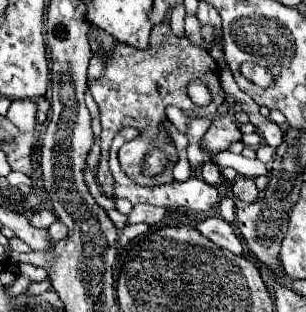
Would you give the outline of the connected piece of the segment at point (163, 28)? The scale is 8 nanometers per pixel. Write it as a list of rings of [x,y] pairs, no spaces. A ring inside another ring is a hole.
[[[155,25],[153,33],[151,33],[151,41],[147,49],[135,49],[129,45],[119,43],[115,47],[113,59],[107,61],[105,73],[99,81],[89,83],[91,95],[95,99],[95,103],[99,105],[101,111],[101,159],[99,159],[99,167],[97,167],[97,183],[101,185],[103,193],[111,197],[113,193],[113,175],[109,171],[109,147],[111,147],[111,139],[115,137],[115,133],[123,127],[137,127],[140,135],[124,144],[119,155],[128,155],[128,176],[137,184],[142,186],[155,186],[170,183],[173,178],[173,166],[179,161],[177,155],[177,147],[173,143],[173,139],[167,135],[165,129],[165,121],[167,121],[167,107],[179,107],[181,111],[193,111],[195,117],[215,117],[211,119],[211,125],[207,129],[207,135],[203,137],[201,147],[207,153],[217,153],[223,149],[229,149],[231,143],[240,141],[242,133],[237,127],[237,123],[229,117],[229,115],[219,115],[217,109],[223,105],[225,95],[223,89],[219,85],[219,67],[215,63],[215,59],[199,45],[195,45],[187,35],[175,35],[171,31],[171,25]],[[191,79],[201,79],[203,83],[209,85],[211,93],[213,93],[213,103],[209,107],[197,107],[191,103],[189,95],[187,95],[187,83]],[[150,147],[159,147],[165,149],[169,156],[169,165],[165,171],[157,177],[147,177],[143,175],[141,163]]]

